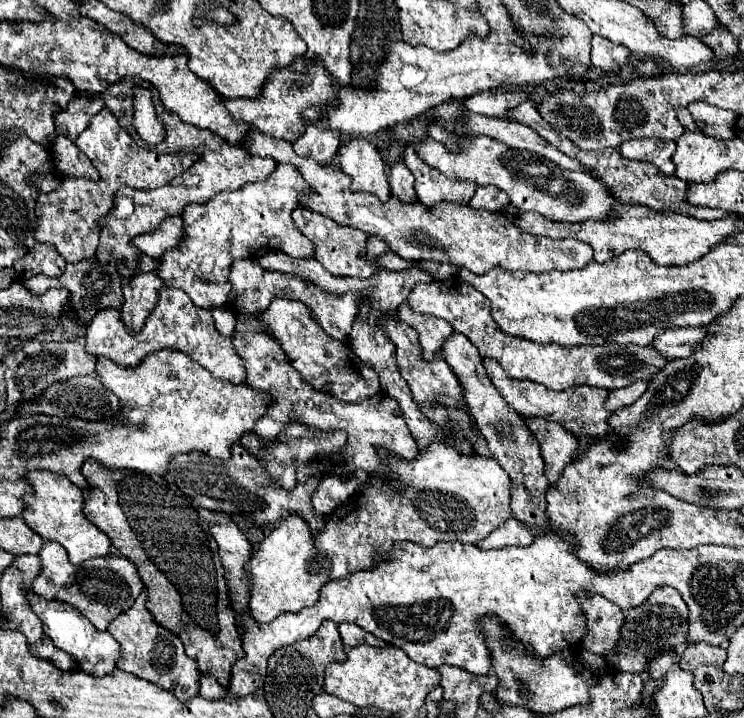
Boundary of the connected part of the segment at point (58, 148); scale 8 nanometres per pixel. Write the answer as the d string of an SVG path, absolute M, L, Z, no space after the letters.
M67 134L57 136L53 148L53 160L55 166L65 176L83 176L89 180L99 180L99 172L95 170L91 160L87 160L87 156L83 156L83 152L75 148L75 144L67 138Z

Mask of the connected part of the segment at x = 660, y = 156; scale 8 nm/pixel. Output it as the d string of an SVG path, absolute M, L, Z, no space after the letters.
M637 138L637 140L625 140L621 144L621 154L625 158L631 158L631 160L649 160L665 176L673 176L675 174L673 152L675 152L675 142L673 140Z

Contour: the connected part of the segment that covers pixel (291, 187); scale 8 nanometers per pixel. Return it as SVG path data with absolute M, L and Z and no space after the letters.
M277 164L265 182L247 184L239 192L221 192L211 204L191 204L181 216L185 224L181 246L161 258L157 272L163 284L183 290L199 308L213 310L227 302L231 290L227 276L235 258L259 258L265 250L279 250L299 260L315 258L315 244L291 220L291 212L311 194L309 184L295 166Z

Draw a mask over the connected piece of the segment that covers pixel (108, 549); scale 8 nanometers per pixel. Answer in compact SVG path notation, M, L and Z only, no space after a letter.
M29 472L27 474L31 482L31 490L23 496L25 510L23 510L23 520L31 526L33 532L37 532L43 540L59 542L67 554L71 564L81 564L91 558L101 558L113 552L111 540L95 526L89 522L85 516L85 494L81 488L77 488L67 476L51 474L51 472Z

